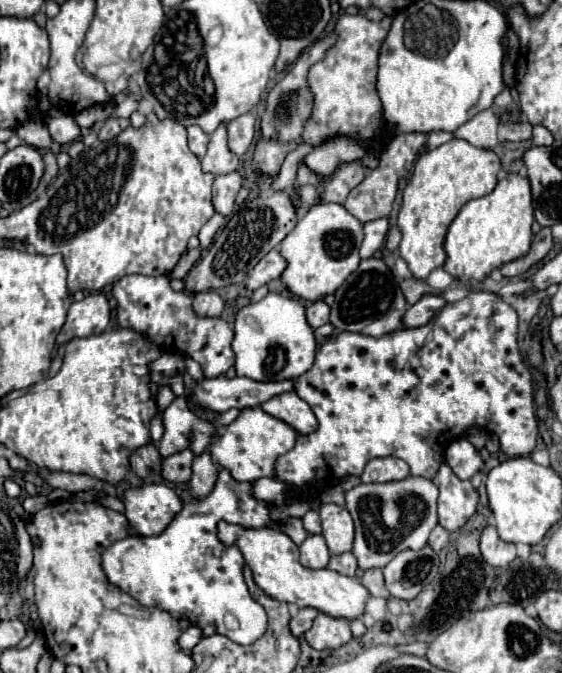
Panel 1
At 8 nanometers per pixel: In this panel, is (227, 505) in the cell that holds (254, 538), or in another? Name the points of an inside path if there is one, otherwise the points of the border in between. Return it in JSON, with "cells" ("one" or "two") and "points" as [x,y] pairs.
{"cells":"two","points":[[218,525],[221,521],[226,521],[227,523],[233,525],[240,525],[241,527],[243,527],[243,529],[262,529],[263,527],[270,526]]}

